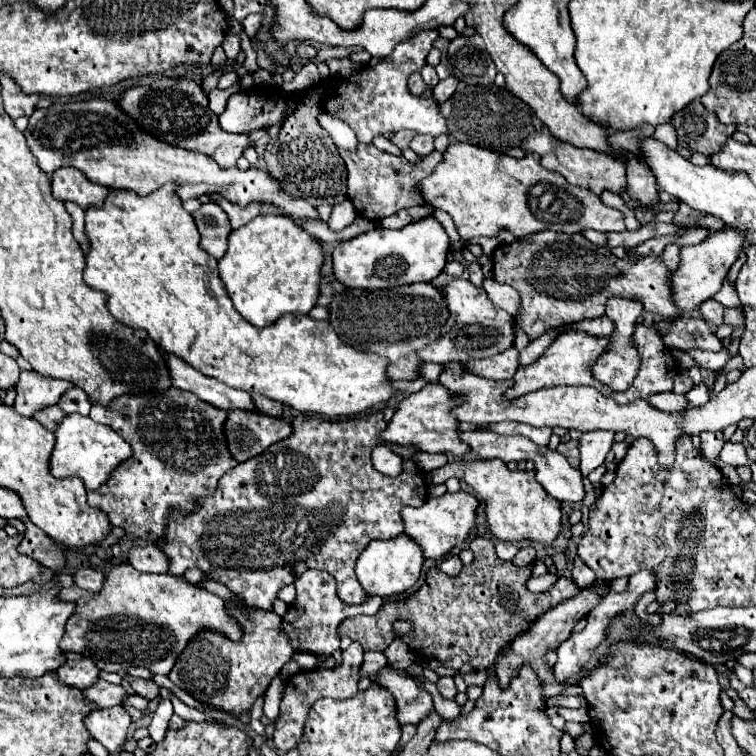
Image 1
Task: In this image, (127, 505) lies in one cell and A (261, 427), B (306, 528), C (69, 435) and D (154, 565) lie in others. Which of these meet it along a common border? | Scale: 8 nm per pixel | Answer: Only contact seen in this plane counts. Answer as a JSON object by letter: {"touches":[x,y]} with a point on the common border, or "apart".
{"A":{"touches":[225,439]},"B":{"touches":[193,503]},"C":{"touches":[122,437]},"D":{"touches":[148,541]}}

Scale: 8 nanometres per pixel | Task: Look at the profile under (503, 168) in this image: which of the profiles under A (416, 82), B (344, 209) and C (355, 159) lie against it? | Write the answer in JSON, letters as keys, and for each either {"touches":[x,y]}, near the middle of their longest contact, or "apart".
{"A":"apart","B":"apart","C":{"touches":[424,178]}}

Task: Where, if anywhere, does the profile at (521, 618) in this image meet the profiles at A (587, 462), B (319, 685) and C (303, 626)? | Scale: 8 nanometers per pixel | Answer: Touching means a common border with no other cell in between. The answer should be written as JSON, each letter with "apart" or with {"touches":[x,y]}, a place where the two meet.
{"A":"apart","B":{"touches":[360,644]},"C":{"touches":[355,615]}}

